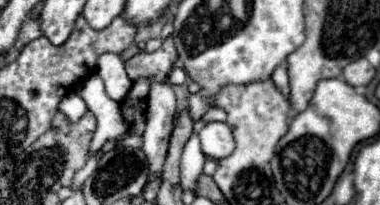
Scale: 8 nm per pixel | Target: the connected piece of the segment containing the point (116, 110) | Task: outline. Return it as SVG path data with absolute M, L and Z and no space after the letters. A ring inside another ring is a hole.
M90 73L88 77L84 77L74 93L86 101L88 109L98 119L98 129L92 139L90 153L100 151L102 145L112 137L124 137L128 127L126 127L124 117L120 113L120 105L104 93L104 83L98 77L98 73Z

